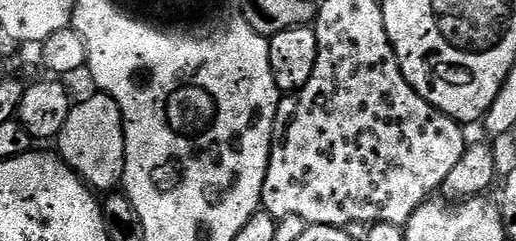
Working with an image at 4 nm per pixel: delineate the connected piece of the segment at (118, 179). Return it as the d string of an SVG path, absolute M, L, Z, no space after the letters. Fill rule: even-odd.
M95 93L73 106L66 125L58 136L58 154L89 187L108 193L121 186L124 178L124 118L120 106L109 95Z

